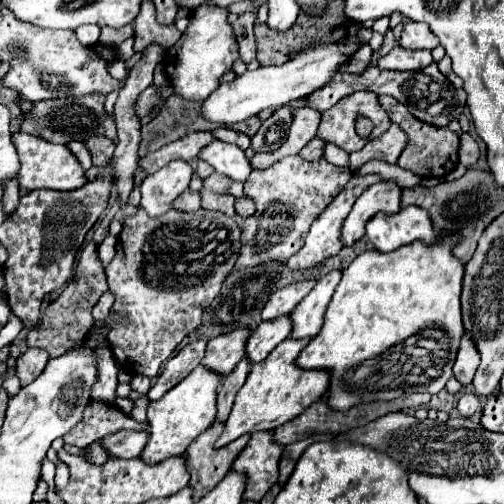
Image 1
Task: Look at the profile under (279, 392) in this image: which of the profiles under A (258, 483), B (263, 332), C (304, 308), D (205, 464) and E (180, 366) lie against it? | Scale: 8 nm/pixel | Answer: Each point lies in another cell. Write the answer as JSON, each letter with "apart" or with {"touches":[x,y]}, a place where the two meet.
{"A":{"touches":[262,430]},"B":{"touches":[271,350]},"C":{"touches":[300,337]},"D":{"touches":[230,441]},"E":"apart"}

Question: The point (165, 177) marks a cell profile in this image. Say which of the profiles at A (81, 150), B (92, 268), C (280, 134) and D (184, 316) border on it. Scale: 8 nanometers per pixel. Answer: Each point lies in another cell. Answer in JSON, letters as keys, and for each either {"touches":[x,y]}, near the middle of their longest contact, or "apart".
{"A":"apart","B":"apart","C":"apart","D":{"touches":[151,216]}}

